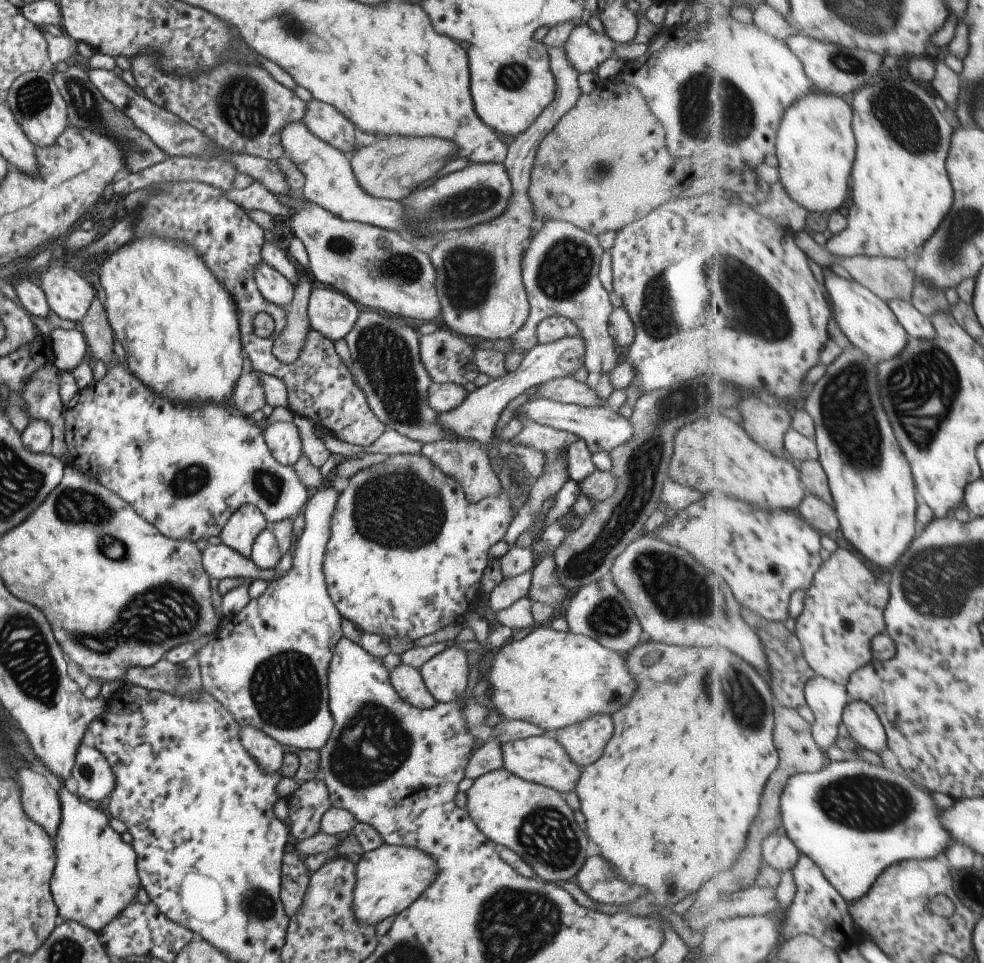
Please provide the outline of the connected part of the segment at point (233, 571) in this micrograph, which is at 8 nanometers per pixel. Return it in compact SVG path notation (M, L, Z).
M223 543L208 544L201 553L201 564L208 578L221 580L222 578L261 578L272 581L277 578L273 570L262 571L250 560L243 558L239 552Z

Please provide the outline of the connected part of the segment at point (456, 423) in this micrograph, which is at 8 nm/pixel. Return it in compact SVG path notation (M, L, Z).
M565 336L561 340L553 340L547 344L539 344L537 342L523 355L519 366L513 371L508 372L503 378L497 378L487 384L475 388L465 396L465 400L443 414L437 414L437 424L447 430L453 432L455 436L472 439L481 444L488 445L492 431L494 430L497 416L503 412L503 408L507 406L510 400L513 400L519 394L523 394L527 388L539 386L548 380L554 378L565 378L572 376L575 370L584 366L585 358L585 340L582 336Z

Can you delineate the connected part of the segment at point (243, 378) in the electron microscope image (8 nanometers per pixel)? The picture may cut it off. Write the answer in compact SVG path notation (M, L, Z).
M258 371L241 372L237 379L237 384L231 392L231 401L234 410L241 416L248 417L255 410L263 408L265 398L263 397L263 388L257 380Z

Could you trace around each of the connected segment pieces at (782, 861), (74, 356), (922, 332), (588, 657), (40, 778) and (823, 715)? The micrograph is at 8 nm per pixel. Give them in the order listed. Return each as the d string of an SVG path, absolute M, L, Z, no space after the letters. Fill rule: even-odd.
M770 834L763 842L763 856L765 862L773 868L783 872L793 870L798 866L801 851L790 836L781 834Z
M78 327L71 332L53 328L47 337L51 344L52 364L58 372L71 372L88 357L86 344Z
M893 299L888 302L890 307L894 309L895 316L898 316L899 322L906 328L910 337L919 339L927 338L933 340L937 336L935 325L927 315L921 314L911 301Z
M549 623L534 625L519 641L509 640L491 653L490 666L482 672L488 683L487 690L490 690L490 694L486 695L488 705L503 720L527 722L548 733L575 722L583 722L593 714L611 716L615 710L623 708L627 700L631 700L633 688L637 688L633 676L625 668L625 655L607 650L595 640L573 634L571 631L553 630ZM491 668L499 668L499 678L487 676L486 672L491 672Z
M19 767L15 776L21 783L21 806L31 822L35 822L53 839L59 826L59 798L53 780L39 770Z
M816 675L807 682L804 693L815 717L811 731L817 744L827 752L838 744L839 726L851 701L849 687Z

